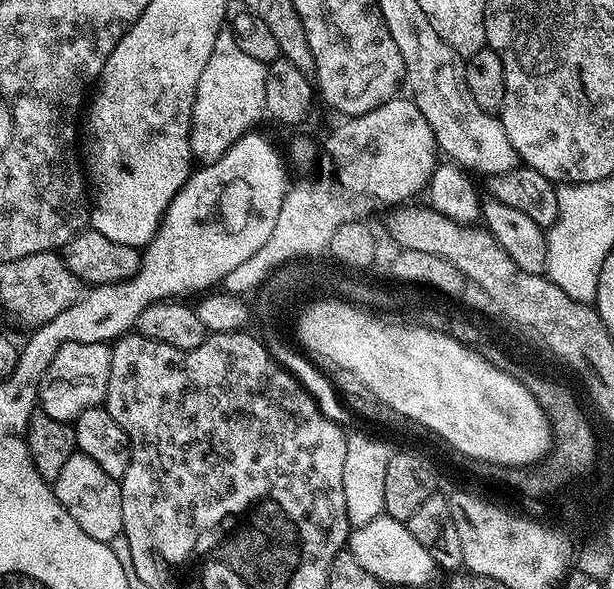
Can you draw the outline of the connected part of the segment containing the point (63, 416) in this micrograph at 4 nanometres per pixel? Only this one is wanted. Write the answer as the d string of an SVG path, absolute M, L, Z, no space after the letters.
M68 342L55 352L39 387L39 406L47 416L72 423L83 412L105 401L111 376L110 347L104 342Z

